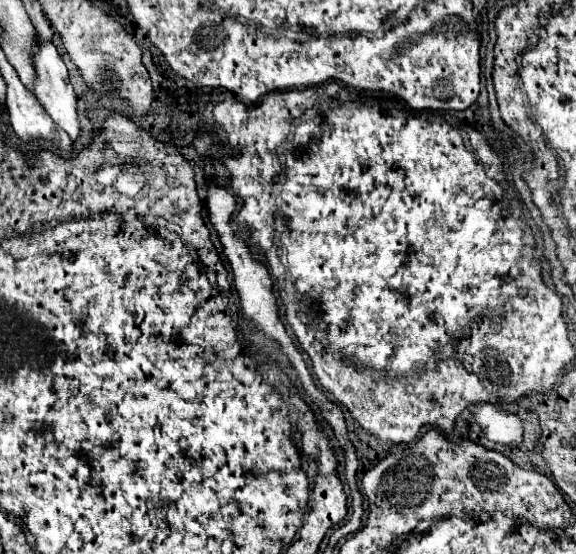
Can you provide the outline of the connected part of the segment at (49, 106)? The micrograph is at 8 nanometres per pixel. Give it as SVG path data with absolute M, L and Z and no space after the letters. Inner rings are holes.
M40 44L40 50L34 58L34 66L36 66L36 98L42 104L42 108L46 110L46 114L54 120L54 124L58 128L62 128L72 142L76 142L80 138L80 122L78 122L78 104L76 104L76 94L74 88L68 80L68 70L66 64L62 62L58 50L54 48L54 44Z

